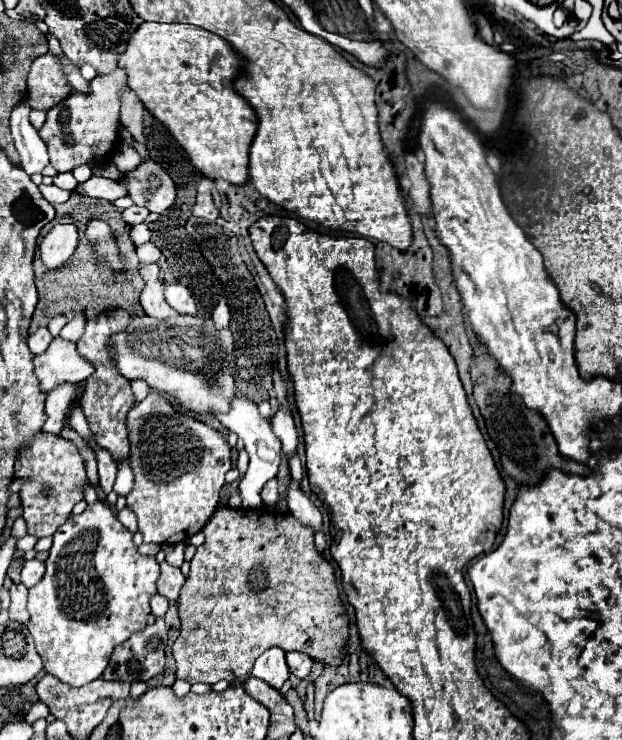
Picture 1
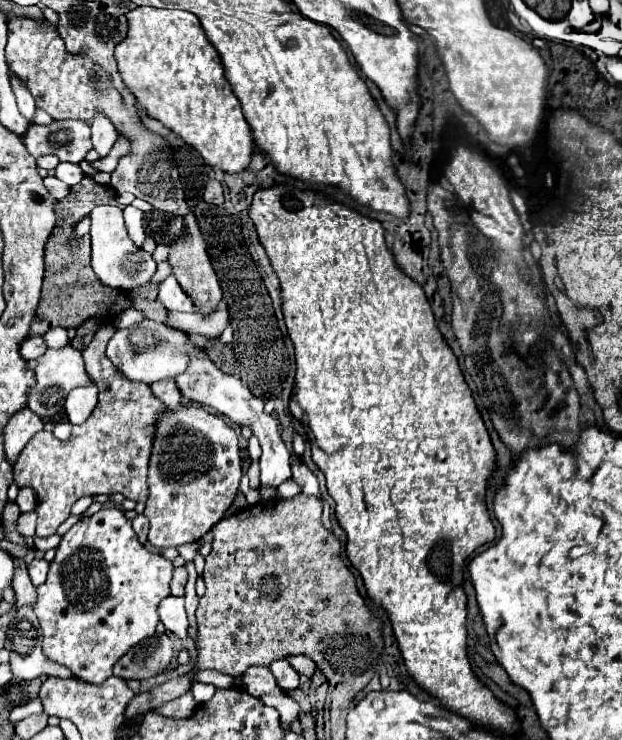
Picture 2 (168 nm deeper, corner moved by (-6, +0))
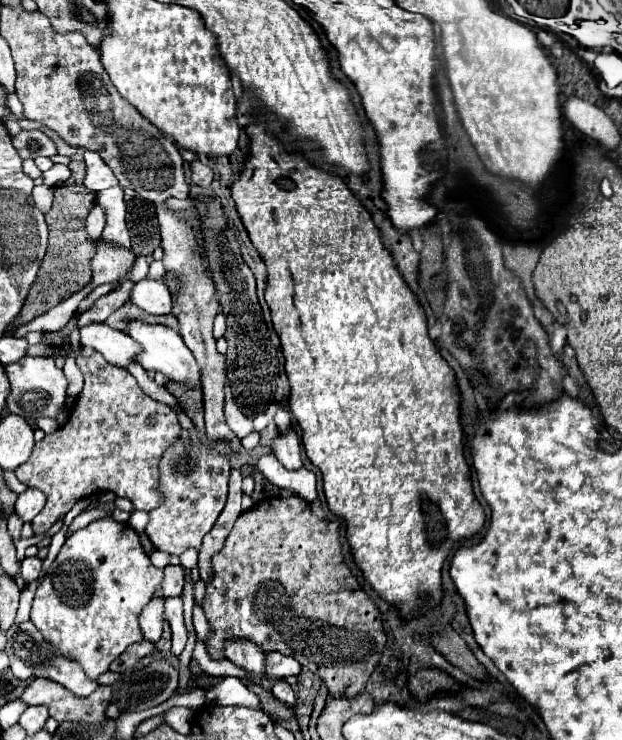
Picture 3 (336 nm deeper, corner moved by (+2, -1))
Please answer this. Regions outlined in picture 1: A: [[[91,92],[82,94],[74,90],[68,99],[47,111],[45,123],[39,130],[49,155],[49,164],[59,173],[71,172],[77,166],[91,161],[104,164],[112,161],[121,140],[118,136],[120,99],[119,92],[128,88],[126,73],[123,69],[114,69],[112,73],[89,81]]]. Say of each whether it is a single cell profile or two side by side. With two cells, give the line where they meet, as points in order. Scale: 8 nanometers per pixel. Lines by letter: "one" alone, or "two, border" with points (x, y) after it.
A: one

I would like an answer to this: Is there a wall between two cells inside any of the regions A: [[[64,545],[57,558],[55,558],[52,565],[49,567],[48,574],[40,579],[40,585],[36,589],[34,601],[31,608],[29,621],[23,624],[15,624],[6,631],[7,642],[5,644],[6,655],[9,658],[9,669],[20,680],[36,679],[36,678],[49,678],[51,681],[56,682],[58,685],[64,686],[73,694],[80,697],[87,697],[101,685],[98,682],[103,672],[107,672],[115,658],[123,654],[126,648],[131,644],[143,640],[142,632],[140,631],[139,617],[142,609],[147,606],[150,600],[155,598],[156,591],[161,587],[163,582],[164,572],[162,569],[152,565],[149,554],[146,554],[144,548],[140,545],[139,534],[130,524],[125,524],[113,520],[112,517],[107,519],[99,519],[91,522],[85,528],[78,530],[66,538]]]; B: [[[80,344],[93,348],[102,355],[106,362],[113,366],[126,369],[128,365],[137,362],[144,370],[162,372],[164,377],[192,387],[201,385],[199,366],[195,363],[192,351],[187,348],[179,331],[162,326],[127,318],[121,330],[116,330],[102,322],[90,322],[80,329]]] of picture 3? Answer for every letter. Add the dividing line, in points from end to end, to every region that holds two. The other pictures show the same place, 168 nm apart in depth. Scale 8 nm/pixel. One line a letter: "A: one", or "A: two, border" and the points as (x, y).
A: two, border (29, 621), (58, 651), (72, 657), (88, 676), (97, 679)
B: two, border (121, 330), (138, 344), (139, 350), (133, 356), (135, 361)

